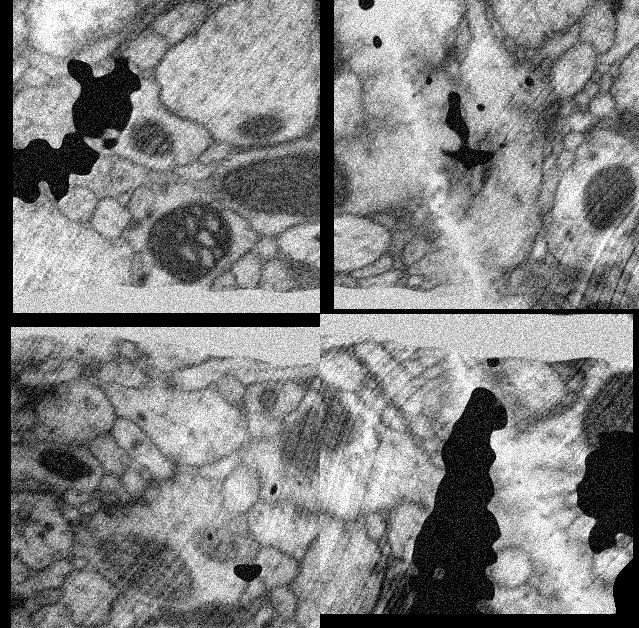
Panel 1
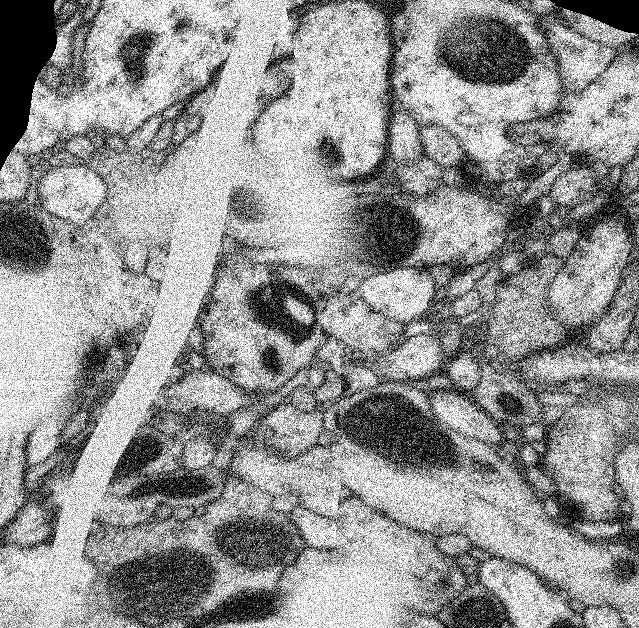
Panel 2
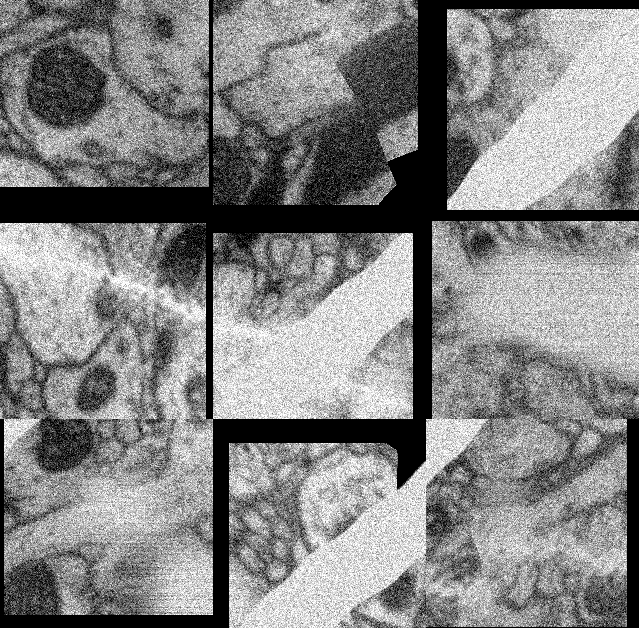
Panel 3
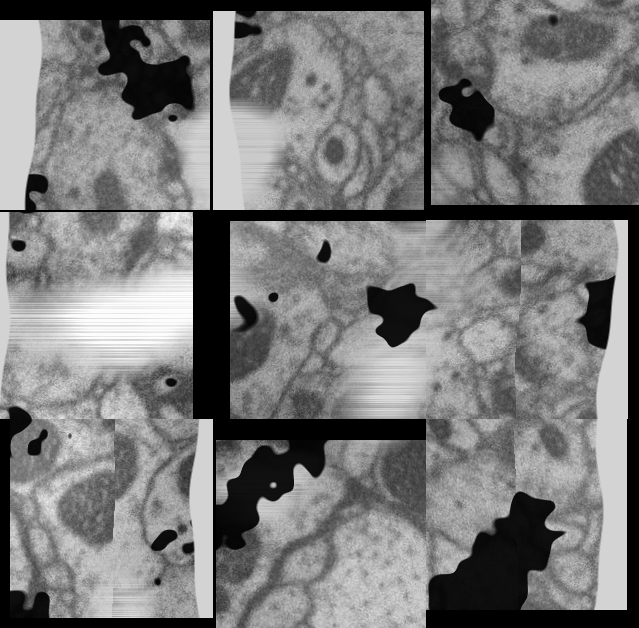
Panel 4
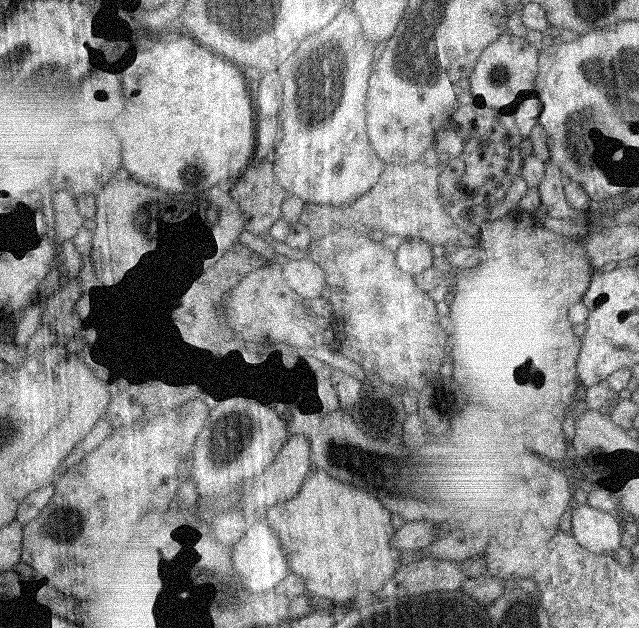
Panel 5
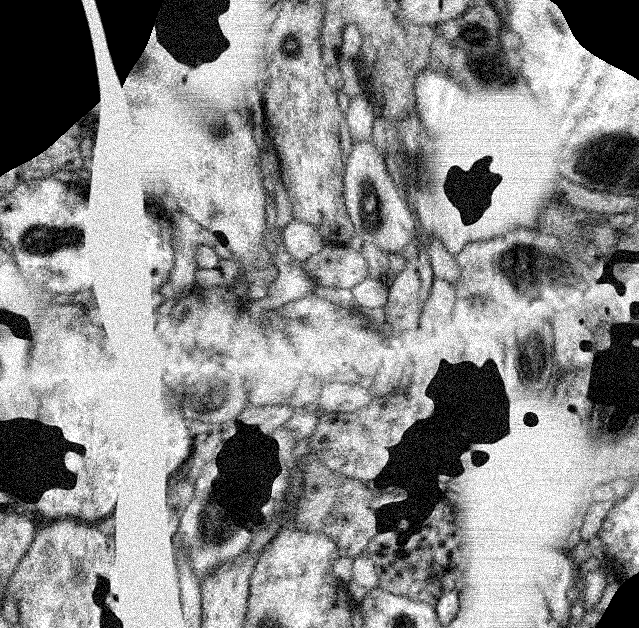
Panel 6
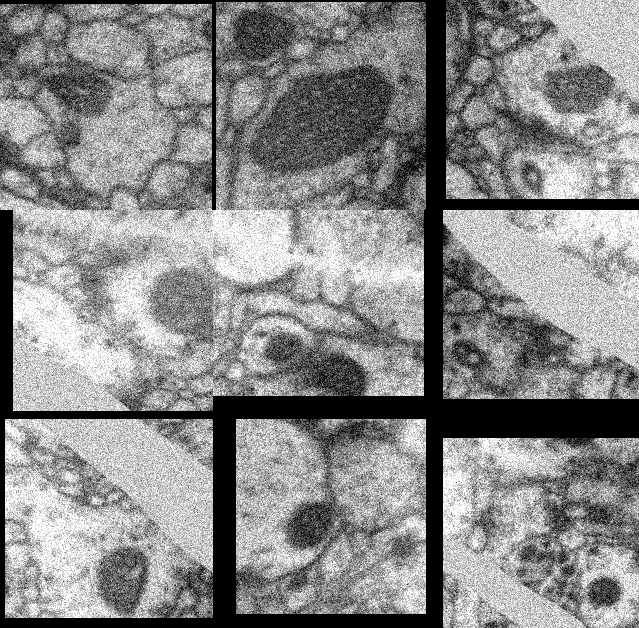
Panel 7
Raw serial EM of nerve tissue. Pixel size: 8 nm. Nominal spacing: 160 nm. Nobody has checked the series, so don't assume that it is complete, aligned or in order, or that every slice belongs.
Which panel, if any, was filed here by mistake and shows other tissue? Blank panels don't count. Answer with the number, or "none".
none

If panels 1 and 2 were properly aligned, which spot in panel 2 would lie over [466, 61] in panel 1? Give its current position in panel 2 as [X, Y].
[559, 164]

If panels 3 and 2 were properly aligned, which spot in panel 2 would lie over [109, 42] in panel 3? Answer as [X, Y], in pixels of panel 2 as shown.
[552, 74]

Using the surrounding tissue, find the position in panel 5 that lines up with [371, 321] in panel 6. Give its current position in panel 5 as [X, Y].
[254, 346]

